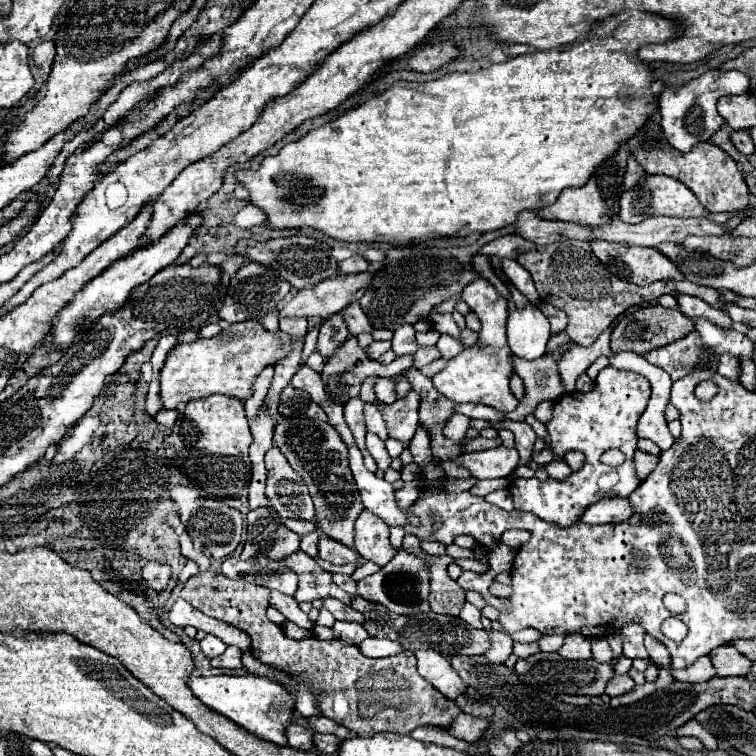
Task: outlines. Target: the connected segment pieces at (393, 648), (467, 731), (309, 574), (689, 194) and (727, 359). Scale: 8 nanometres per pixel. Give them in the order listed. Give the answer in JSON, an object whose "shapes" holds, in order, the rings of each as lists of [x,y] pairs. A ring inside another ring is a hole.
{"shapes":[[[[367,637],[365,641],[361,641],[357,645],[357,649],[371,659],[381,659],[381,657],[393,657],[403,653],[405,649],[397,643],[393,643],[391,639],[377,639],[377,637]]],[[[462,712],[453,723],[453,727],[449,729],[449,733],[468,743],[475,743],[485,735],[489,725],[491,719],[477,718]]],[[[295,551],[293,555],[289,555],[285,559],[285,567],[289,567],[291,571],[297,573],[299,579],[299,587],[295,591],[295,599],[301,601],[315,601],[315,599],[325,599],[325,597],[333,597],[339,599],[345,605],[351,605],[351,595],[345,593],[343,589],[339,589],[331,575],[327,571],[323,571],[319,567],[319,563],[309,557],[303,551]]],[[[649,175],[645,181],[641,181],[641,185],[637,185],[631,191],[625,191],[621,195],[621,207],[619,207],[619,219],[623,223],[641,223],[645,215],[649,215],[649,217],[653,217],[653,215],[667,215],[667,217],[697,217],[697,215],[703,215],[703,217],[715,221],[718,225],[724,225],[729,219],[736,216],[737,212],[710,213],[699,203],[695,193],[691,189],[687,189],[683,183],[679,183],[679,181],[675,181],[673,177],[667,177],[667,175]]],[[[723,353],[719,359],[719,369],[717,369],[723,377],[729,379],[739,379],[739,361],[735,357],[731,357],[729,353]]]]}

